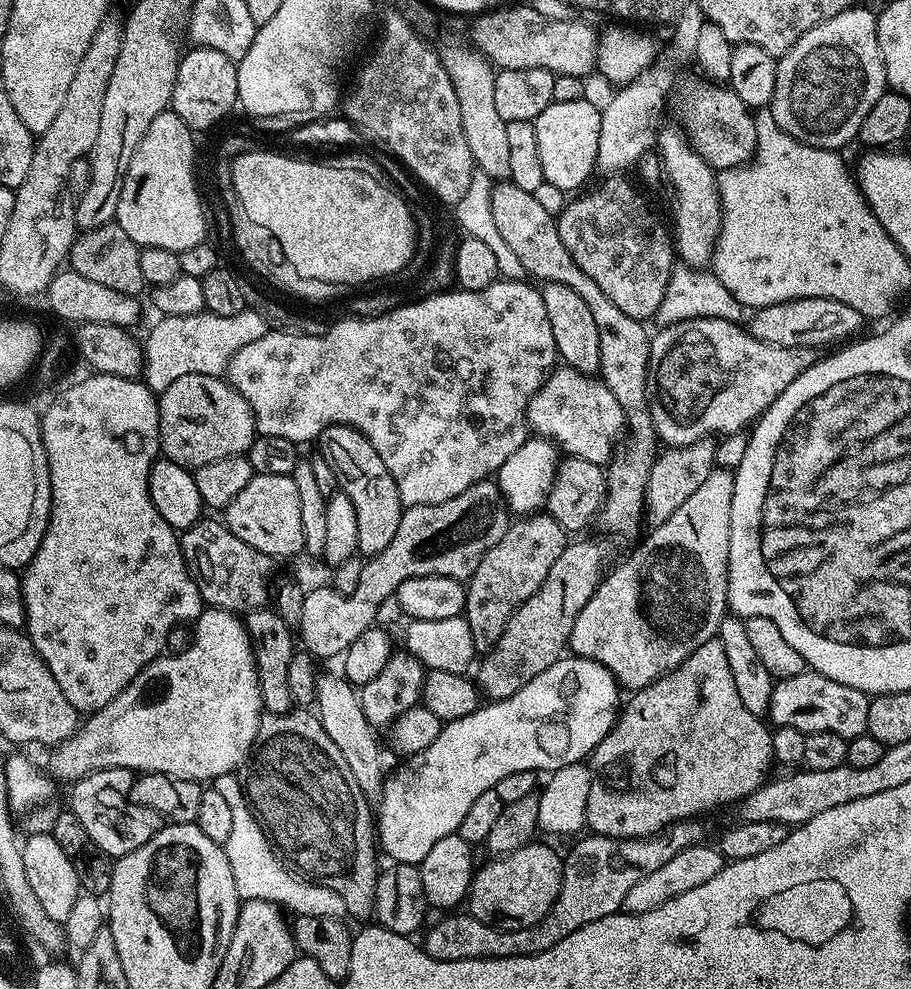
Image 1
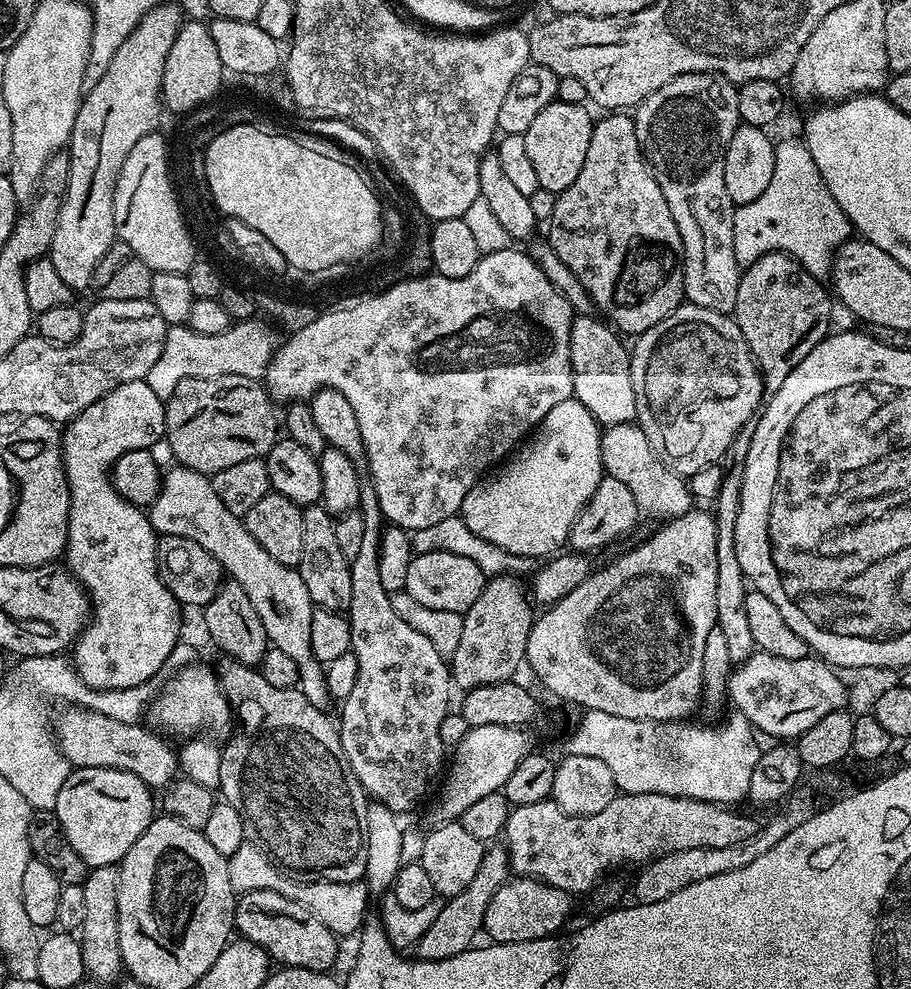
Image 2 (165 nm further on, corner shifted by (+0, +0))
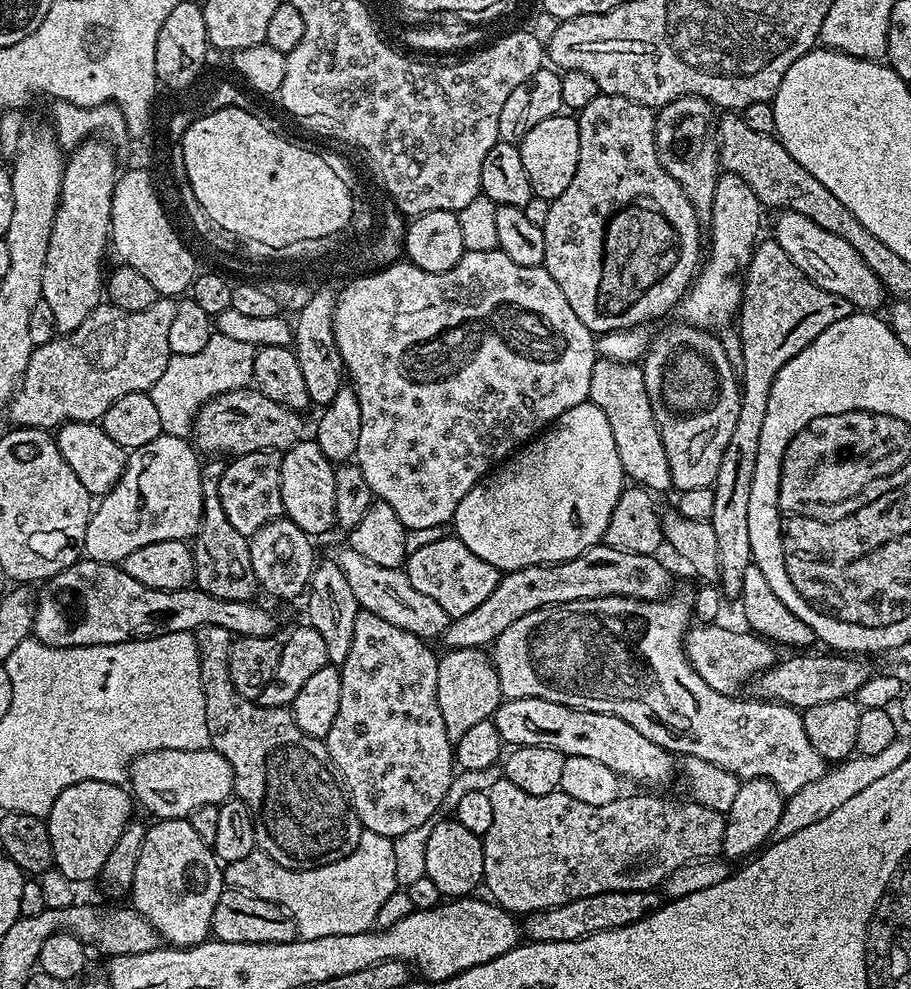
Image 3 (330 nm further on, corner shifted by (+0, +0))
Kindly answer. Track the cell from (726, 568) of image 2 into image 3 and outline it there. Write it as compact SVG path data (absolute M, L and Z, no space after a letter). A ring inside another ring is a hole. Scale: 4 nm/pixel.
M775 238L768 240L761 239L756 247L752 249L752 257L747 268L742 272L742 291L740 294L740 310L738 313L738 333L741 340L741 354L743 367L742 372L738 375L740 382L740 409L738 410L738 422L734 422L734 434L730 434L730 442L726 442L726 450L722 453L722 462L718 466L718 478L712 483L714 494L714 510L710 523L714 534L718 541L718 570L720 578L718 587L725 597L739 597L742 590L742 574L746 574L746 570L753 567L752 551L750 550L750 514L752 513L752 493L750 486L754 486L754 466L758 462L758 442L762 439L762 425L766 422L766 402L770 400L770 386L774 386L774 378L778 374L778 370L782 366L786 366L786 362L790 362L790 358L797 356L802 350L806 350L806 346L810 346L814 342L814 338L818 338L818 334L822 334L822 330L826 330L826 326L830 326L835 320L841 320L852 315L854 309L850 302L846 302L846 298L841 298L838 294L830 294L830 290L822 290L822 286L818 286L814 282L810 282L810 278L806 278L806 274L802 274L802 270L798 270L798 266L794 266L794 262L790 258L790 254L786 254L786 250L782 250L782 246L778 246Z

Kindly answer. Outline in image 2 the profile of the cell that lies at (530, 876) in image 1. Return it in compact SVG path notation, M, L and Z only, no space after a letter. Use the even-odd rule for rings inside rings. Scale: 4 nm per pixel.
M528 876L509 878L502 890L490 898L490 906L486 906L483 935L488 935L487 939L494 944L530 942L555 936L572 912L572 900L566 890L558 890L541 880L532 880Z

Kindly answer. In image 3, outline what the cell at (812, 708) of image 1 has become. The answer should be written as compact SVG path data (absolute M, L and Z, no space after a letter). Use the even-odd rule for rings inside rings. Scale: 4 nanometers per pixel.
M719 623L707 626L689 627L688 635L684 638L684 652L688 656L690 666L714 690L727 696L736 696L739 688L748 679L759 677L761 672L777 663L777 649L763 637L751 630L739 632L736 628L720 628Z

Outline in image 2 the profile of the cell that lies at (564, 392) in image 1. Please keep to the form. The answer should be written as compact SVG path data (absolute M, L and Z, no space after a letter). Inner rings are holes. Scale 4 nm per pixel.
M639 424L607 425L600 433L600 449L605 473L618 478L618 482L629 488L630 494L634 494L634 502L645 517L657 516L657 521L667 522L693 511L694 497L689 492L685 477L670 471L661 462Z

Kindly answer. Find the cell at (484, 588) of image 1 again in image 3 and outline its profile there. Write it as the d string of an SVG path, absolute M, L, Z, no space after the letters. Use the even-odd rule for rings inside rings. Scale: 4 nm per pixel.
M454 648L443 653L438 659L438 710L442 710L442 722L446 726L446 734L454 742L475 726L477 722L491 720L498 710L502 697L500 695L500 683L496 668L492 665L491 655L484 648Z

